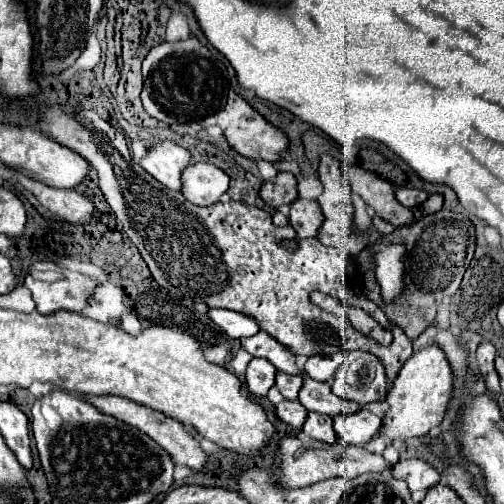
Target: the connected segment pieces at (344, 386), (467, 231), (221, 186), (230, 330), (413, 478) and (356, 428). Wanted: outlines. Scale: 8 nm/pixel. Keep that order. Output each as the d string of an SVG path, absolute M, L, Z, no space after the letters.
M350 351L332 381L334 395L360 405L382 401L388 391L386 373L378 357L366 351Z
M442 209L434 215L418 219L410 227L394 229L388 237L378 239L378 243L382 243L382 245L402 243L406 247L406 257L402 257L402 261L404 261L404 291L402 291L402 295L398 295L398 299L394 299L392 305L386 305L382 299L378 281L374 279L372 249L362 249L358 253L358 263L364 271L364 291L366 291L368 299L378 303L382 309L392 307L392 309L384 309L388 319L394 325L402 327L404 333L408 335L408 339L414 341L426 327L430 327L434 323L436 309L442 303L442 299L448 295L454 295L458 291L462 275L468 269L472 255L474 255L474 245L476 245L474 225L470 223L468 215Z
M194 163L182 173L182 193L196 205L216 203L230 185L230 177L224 169L212 163Z
M210 309L208 311L210 319L220 325L228 337L232 339L240 339L240 337L250 337L254 333L260 331L258 327L258 321L248 317L248 315L240 315L236 311L230 311L230 309Z
M420 459L396 463L392 469L392 475L396 479L406 481L410 491L420 491L420 489L426 491L440 483L440 473L432 465L428 465L426 461L420 461Z
M366 407L354 415L336 415L334 417L334 431L336 435L350 445L366 445L370 443L380 431L382 419L372 415Z

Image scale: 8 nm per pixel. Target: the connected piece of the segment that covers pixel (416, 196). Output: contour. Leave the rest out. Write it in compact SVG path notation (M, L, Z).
M398 187L396 189L396 199L404 205L404 207L418 207L418 205L422 205L426 199L428 199L428 195L424 193L424 191L420 191L420 189L412 189L412 187Z

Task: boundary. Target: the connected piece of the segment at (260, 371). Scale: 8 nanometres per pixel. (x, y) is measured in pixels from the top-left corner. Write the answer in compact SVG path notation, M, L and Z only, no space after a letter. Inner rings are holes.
M252 359L246 369L246 385L252 395L264 397L268 389L274 385L276 367L268 359Z

